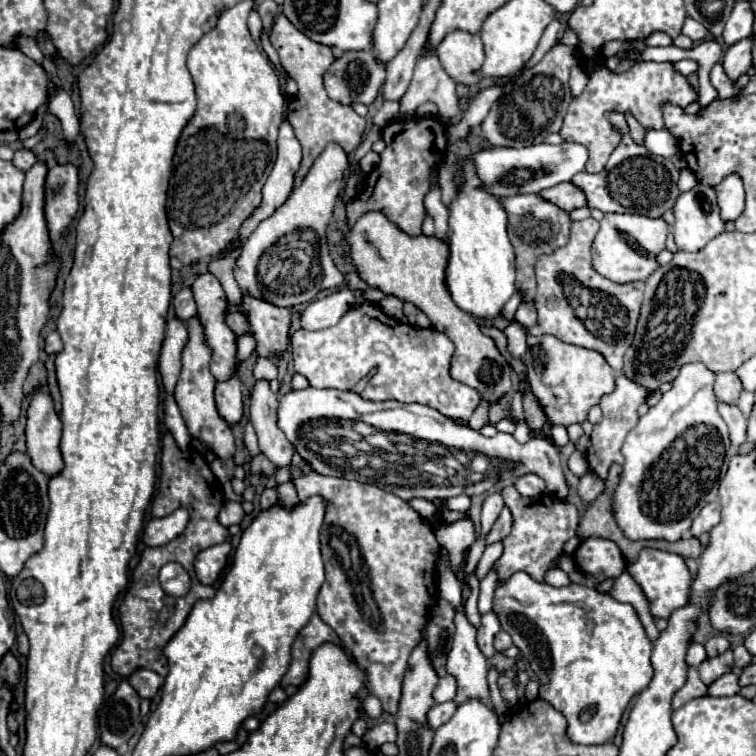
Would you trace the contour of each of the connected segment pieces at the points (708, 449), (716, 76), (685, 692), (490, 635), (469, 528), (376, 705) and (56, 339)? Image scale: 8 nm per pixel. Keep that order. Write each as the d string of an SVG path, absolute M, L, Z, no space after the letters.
M702 363L684 365L678 377L672 381L672 389L662 395L660 403L640 417L638 425L628 433L622 447L624 465L620 483L612 493L612 501L618 505L614 519L628 539L666 539L678 541L692 525L694 515L702 505L708 505L718 495L718 477L724 471L726 461L736 453L728 439L728 427L716 411L718 399L714 395L714 373Z
M716 63L716 65L712 67L712 71L710 71L710 81L712 81L712 85L718 89L718 97L722 97L722 99L728 99L728 97L732 97L732 95L736 95L736 93L740 91L740 89L736 87L736 83L726 77L726 73L724 73L724 69L722 69L722 63Z
M694 667L688 669L688 681L686 685L674 695L672 699L672 709L680 709L684 703L688 703L690 699L696 699L696 697L704 697L708 691L708 687L702 683L702 679L698 677L698 671Z
M486 613L481 618L481 625L477 629L477 644L482 655L486 659L490 659L496 653L492 641L494 641L496 633L500 631L500 623L498 623L498 617L494 613Z
M470 519L456 521L452 525L438 525L436 539L442 547L446 547L450 551L450 561L456 571L460 567L460 563L464 561L464 551L476 541L474 525Z
M366 697L362 701L362 713L364 713L364 717L378 719L383 713L382 704L376 697Z
M56 331L48 333L44 349L46 349L46 353L60 353L62 351L62 341L60 341L60 335Z

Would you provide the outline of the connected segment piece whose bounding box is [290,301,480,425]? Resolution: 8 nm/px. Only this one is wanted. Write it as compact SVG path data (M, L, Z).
M372 301L354 305L354 309L346 311L334 327L322 331L298 329L290 337L290 347L294 371L304 375L310 387L316 389L324 389L326 385L352 385L352 363L372 363L376 373L360 393L368 401L396 399L402 403L422 403L458 425L468 425L468 417L480 403L480 393L476 389L450 377L448 369L454 343L442 331L400 323L398 319L384 315Z

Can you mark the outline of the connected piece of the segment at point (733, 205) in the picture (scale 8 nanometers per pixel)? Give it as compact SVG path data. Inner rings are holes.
M730 173L714 187L718 197L718 207L722 211L722 221L734 221L744 211L744 187L738 173Z

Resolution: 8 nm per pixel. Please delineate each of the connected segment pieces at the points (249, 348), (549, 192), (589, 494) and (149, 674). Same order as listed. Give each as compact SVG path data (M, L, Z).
M244 333L240 339L238 339L238 359L246 359L250 357L250 353L256 349L256 341L254 341L254 335L252 333Z
M562 183L562 185L554 185L550 189L542 189L542 193L538 193L544 201L550 201L554 205L558 205L562 211L570 213L576 207L586 205L586 197L584 193L574 187L572 183Z
M586 473L582 479L580 479L580 485L578 485L578 493L582 497L582 501L586 505L590 505L600 493L604 491L604 481L596 475L596 473Z
M140 669L136 671L130 679L130 685L140 693L140 697L146 697L146 699L152 699L156 695L156 691L160 689L162 685L162 677L154 671L148 671L148 669Z

